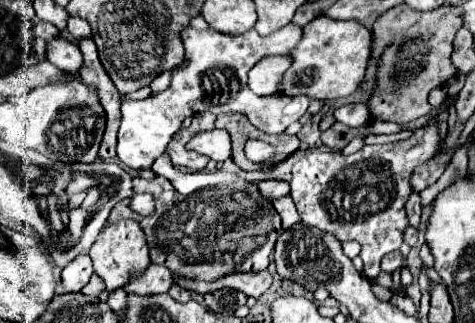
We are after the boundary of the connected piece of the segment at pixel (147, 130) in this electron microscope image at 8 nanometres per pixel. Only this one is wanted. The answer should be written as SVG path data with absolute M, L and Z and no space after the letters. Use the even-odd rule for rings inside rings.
M285 25L269 37L259 37L255 29L249 29L241 35L225 35L213 29L197 31L193 27L185 27L181 31L181 39L185 45L185 57L189 65L177 71L171 79L171 85L147 99L135 101L125 99L121 105L121 127L119 127L119 143L117 157L131 169L149 169L153 161L163 155L171 135L181 129L185 117L211 111L215 115L221 113L241 113L245 115L259 131L263 133L283 133L291 123L295 123L309 107L309 97L305 95L268 95L257 97L247 87L249 69L265 55L285 55L289 53L303 35L303 27ZM205 83L211 83L211 93Z

